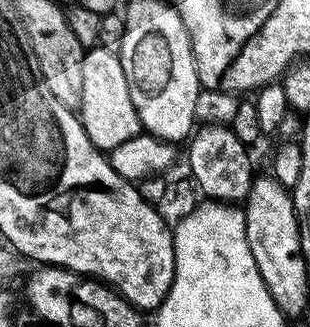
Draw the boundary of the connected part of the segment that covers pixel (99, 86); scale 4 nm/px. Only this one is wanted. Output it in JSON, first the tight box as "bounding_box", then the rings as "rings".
{"bounding_box":[77,45,140,153],"rings":[[[98,45],[84,50],[81,101],[77,114],[89,141],[93,141],[95,148],[104,153],[117,149],[117,145],[129,141],[129,137],[140,134],[137,109],[133,109],[133,97],[129,97],[125,69],[116,52]]]}

